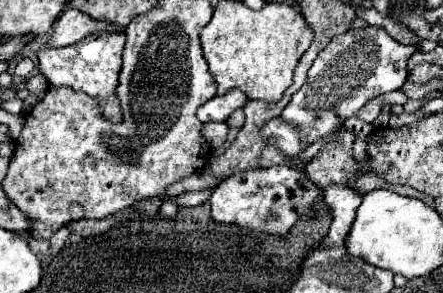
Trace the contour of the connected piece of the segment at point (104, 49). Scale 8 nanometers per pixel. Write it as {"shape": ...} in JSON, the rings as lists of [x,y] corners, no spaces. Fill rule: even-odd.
{"shape":[[[93,34],[93,38],[85,38],[77,46],[55,48],[55,50],[41,50],[39,52],[39,70],[49,80],[51,86],[69,86],[77,92],[85,92],[87,96],[99,100],[99,112],[109,122],[121,122],[121,106],[119,98],[115,96],[115,88],[119,84],[121,72],[121,56],[125,46],[125,34]]]}

